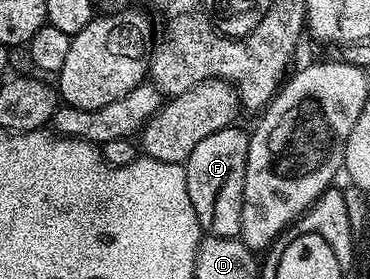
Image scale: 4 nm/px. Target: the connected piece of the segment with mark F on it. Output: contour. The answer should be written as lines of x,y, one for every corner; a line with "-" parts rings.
232,124
205,136
185,163
185,184
189,184
189,200
193,200
193,212
197,212
199,227
204,235
213,238
239,238
241,232
241,204
245,192
245,164
251,143
248,131
238,130

